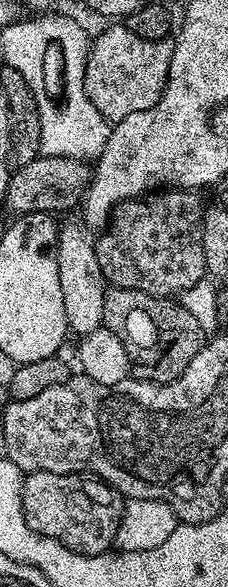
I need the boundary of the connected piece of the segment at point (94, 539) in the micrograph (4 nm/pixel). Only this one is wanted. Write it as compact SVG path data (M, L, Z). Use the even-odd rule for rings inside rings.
M36 471L25 474L22 482L22 510L26 526L42 537L56 539L61 545L77 553L96 555L107 552L114 545L116 531L120 527L122 518L123 504L123 498L116 495L115 490L93 475Z

